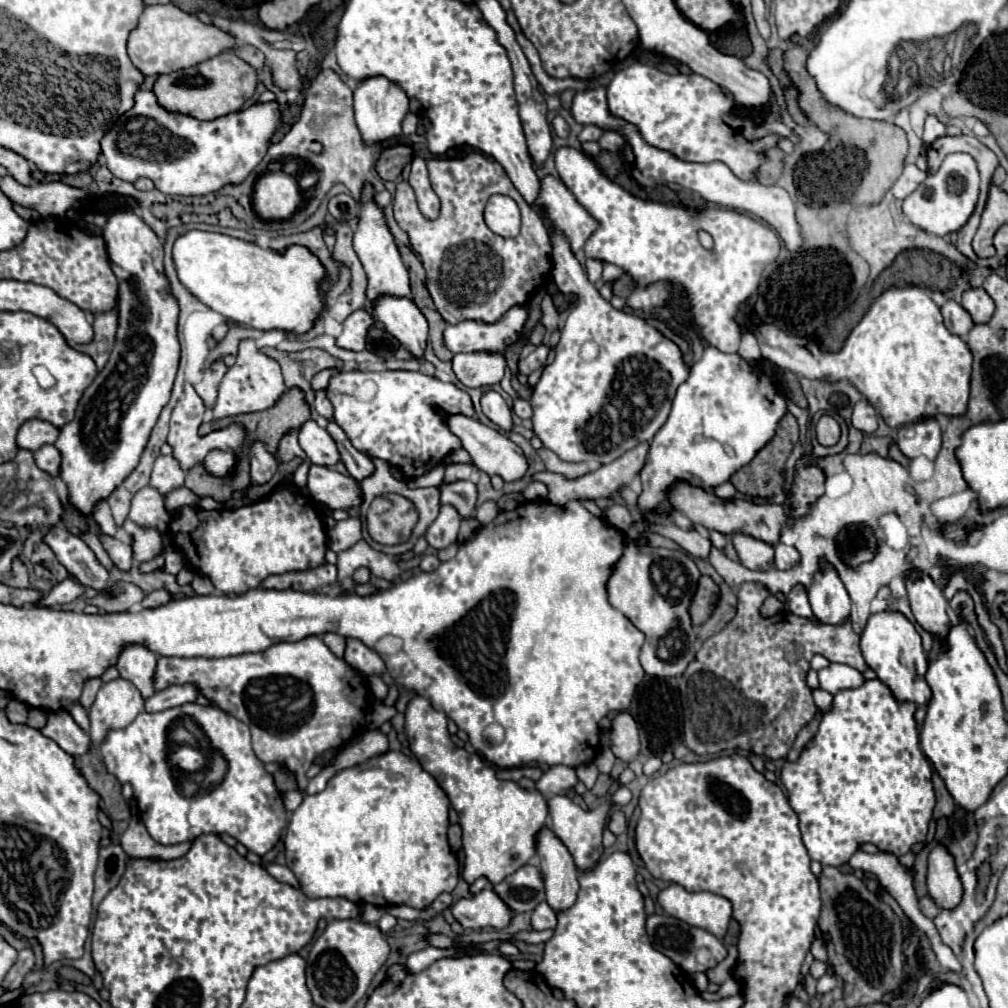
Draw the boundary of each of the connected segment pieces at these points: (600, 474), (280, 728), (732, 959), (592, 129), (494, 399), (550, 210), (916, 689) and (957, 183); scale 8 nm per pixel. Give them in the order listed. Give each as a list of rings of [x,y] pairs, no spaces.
[[[641,442],[641,444],[635,446],[633,450],[627,450],[621,458],[617,458],[617,460],[613,460],[611,464],[601,466],[597,472],[585,474],[585,476],[581,476],[581,478],[569,480],[569,478],[561,476],[561,474],[539,472],[539,474],[537,474],[537,480],[541,480],[541,482],[547,484],[547,488],[549,488],[547,500],[553,502],[553,504],[559,504],[559,506],[563,506],[563,504],[569,502],[569,500],[595,500],[595,498],[611,496],[611,494],[615,494],[621,486],[631,484],[631,482],[639,476],[639,470],[643,470],[643,466],[645,466],[645,462],[647,462],[647,452],[649,452],[649,442]]]
[[[305,638],[299,642],[279,642],[263,652],[227,656],[227,658],[165,658],[157,660],[153,678],[155,690],[163,690],[173,684],[195,684],[213,706],[245,722],[251,730],[253,752],[263,762],[279,762],[287,766],[299,784],[299,792],[305,796],[307,776],[305,772],[313,760],[325,750],[339,748],[365,728],[365,704],[367,684],[345,660],[339,660],[321,638]]]
[[[730,945],[728,947],[728,955],[725,960],[721,962],[721,964],[717,964],[715,968],[711,968],[709,972],[707,972],[707,978],[709,978],[709,982],[715,982],[715,984],[723,984],[727,978],[731,976],[732,968],[737,962],[738,959],[738,950],[736,945]]]
[[[585,126],[585,128],[579,132],[577,138],[579,138],[581,144],[583,144],[583,142],[589,142],[589,140],[595,140],[595,142],[597,142],[601,134],[603,134],[603,130],[599,130],[597,126]]]
[[[485,390],[483,396],[481,396],[481,410],[499,428],[509,430],[513,426],[513,422],[511,422],[511,410],[509,410],[509,406],[505,404],[505,400],[501,398],[499,392]]]
[[[555,176],[541,178],[541,190],[535,204],[539,206],[543,218],[567,236],[573,254],[583,248],[597,228],[597,222],[581,204],[577,204],[575,196]]]
[[[883,610],[871,614],[861,634],[859,646],[867,666],[875,670],[877,678],[891,688],[899,702],[915,702],[919,706],[925,706],[929,702],[931,690],[925,682],[927,652],[921,646],[921,636],[917,634],[915,626],[901,612]]]
[[[951,154],[943,160],[935,174],[929,174],[925,182],[903,200],[903,214],[921,230],[937,236],[947,236],[965,226],[975,210],[979,198],[979,172],[969,154]]]

